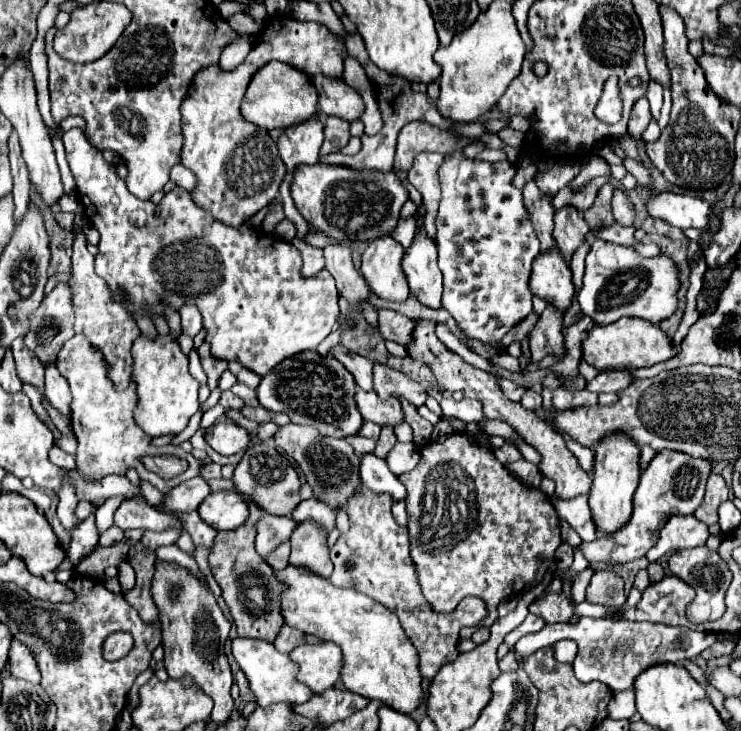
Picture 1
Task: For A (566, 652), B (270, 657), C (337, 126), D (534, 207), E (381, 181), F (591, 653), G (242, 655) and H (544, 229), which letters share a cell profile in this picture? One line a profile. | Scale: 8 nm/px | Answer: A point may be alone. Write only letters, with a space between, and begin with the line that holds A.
A
B G
C
D H
E
F

